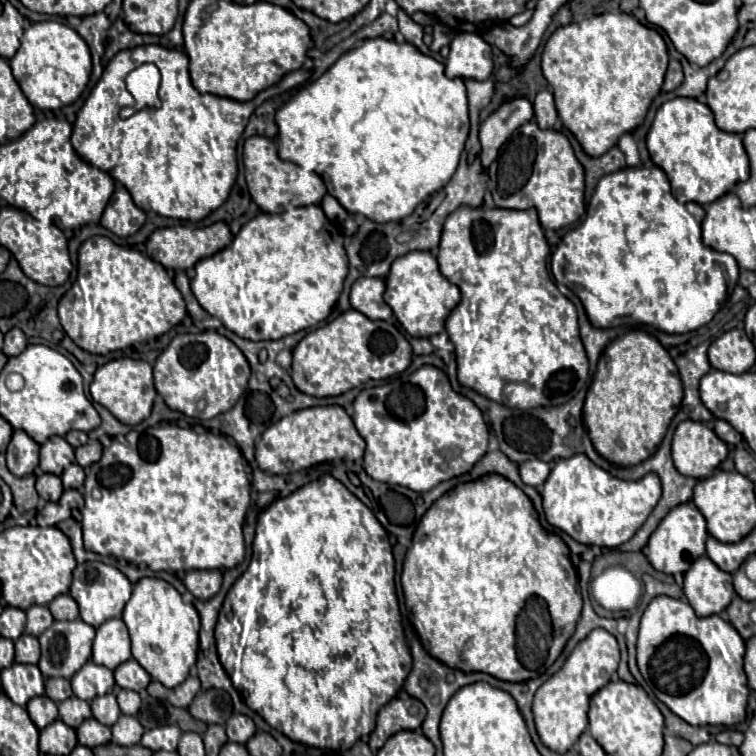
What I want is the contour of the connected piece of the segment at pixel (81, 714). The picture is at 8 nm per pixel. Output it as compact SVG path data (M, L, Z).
M70 696L62 702L58 702L58 712L60 712L60 720L72 728L78 728L78 724L82 724L86 718L92 716L90 704L76 696Z

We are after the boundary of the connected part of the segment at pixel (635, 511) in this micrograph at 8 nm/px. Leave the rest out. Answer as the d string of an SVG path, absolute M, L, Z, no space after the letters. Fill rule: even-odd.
M574 454L570 458L556 460L548 480L544 482L542 500L544 500L546 520L552 526L564 530L576 542L596 544L600 548L616 548L616 546L628 542L636 534L636 530L644 524L644 520L652 512L652 508L658 504L658 500L660 500L660 478L658 478L658 474L650 472L640 480L620 480L620 478L612 476L610 472L602 470L600 466L592 464L592 460L586 454Z

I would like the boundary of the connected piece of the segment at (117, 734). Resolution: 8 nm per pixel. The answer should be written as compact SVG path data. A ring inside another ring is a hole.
M122 714L118 718L118 722L112 726L112 742L120 744L120 746L134 746L140 742L144 730L138 722L136 716L128 716L128 714Z

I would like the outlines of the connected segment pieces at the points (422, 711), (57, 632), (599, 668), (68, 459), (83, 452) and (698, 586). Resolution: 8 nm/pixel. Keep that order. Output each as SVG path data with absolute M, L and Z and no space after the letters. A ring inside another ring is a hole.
M392 698L382 712L378 712L376 728L370 734L370 748L378 750L384 746L384 742L400 732L400 730L418 730L422 726L422 720L426 718L426 708L416 698Z
M82 618L72 622L54 622L46 632L38 636L42 646L42 658L38 668L44 676L72 678L72 674L90 660L94 626Z
M594 628L578 646L572 650L572 654L566 658L564 666L552 674L542 688L534 694L534 722L536 730L542 738L542 742L554 750L554 752L566 752L586 730L588 726L588 702L590 696L600 690L616 672L620 662L620 650L616 638L606 632L604 628Z
M52 436L40 446L40 470L60 476L68 464L74 462L74 448L62 438Z
M96 440L76 448L76 462L78 462L80 466L90 466L90 464L98 462L100 456L102 456L102 444L96 442Z
M700 556L684 574L684 596L698 616L720 614L734 596L732 574L720 570L708 556Z

